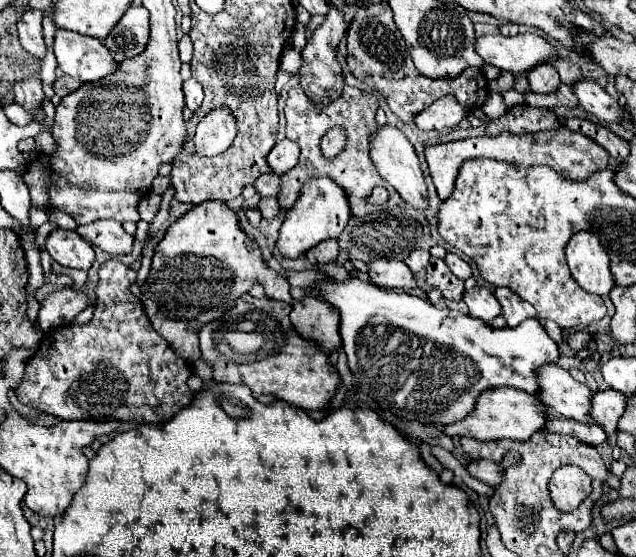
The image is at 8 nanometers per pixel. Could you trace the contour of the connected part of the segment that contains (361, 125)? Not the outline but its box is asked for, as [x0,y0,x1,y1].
[278,85,402,215]

